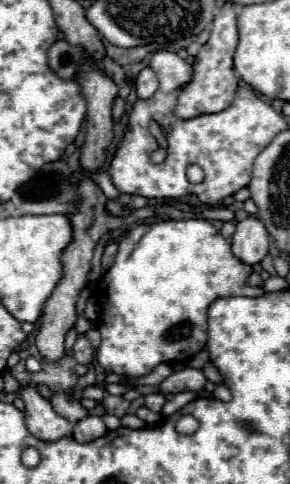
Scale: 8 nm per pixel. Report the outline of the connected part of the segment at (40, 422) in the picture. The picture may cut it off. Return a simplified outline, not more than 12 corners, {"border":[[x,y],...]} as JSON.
{"border":[[36,387],[16,395],[26,405],[26,425],[42,441],[72,435],[60,417]]}

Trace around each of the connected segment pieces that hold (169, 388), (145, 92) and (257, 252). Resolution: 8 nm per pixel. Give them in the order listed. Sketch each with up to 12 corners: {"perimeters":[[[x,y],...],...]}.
{"perimeters":[[[184,367],[166,377],[162,395],[204,389],[200,369]],[[150,67],[136,77],[140,99],[148,99],[158,89],[158,77]],[[248,217],[236,223],[232,253],[254,265],[268,253],[268,231]]]}

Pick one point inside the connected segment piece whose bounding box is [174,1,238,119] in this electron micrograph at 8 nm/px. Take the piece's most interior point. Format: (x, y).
(212, 88)

